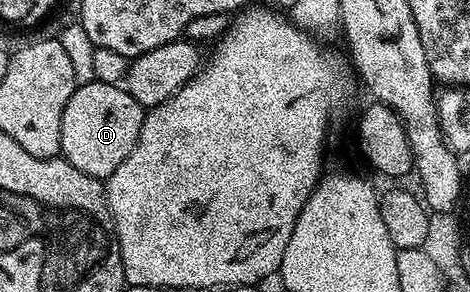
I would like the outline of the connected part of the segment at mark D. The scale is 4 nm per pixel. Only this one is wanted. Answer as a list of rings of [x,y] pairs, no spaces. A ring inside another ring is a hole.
[[[97,81],[79,84],[70,101],[66,101],[66,113],[62,113],[60,155],[74,165],[74,169],[82,169],[82,173],[106,181],[114,169],[130,157],[145,114],[145,108],[140,107],[123,86]]]

